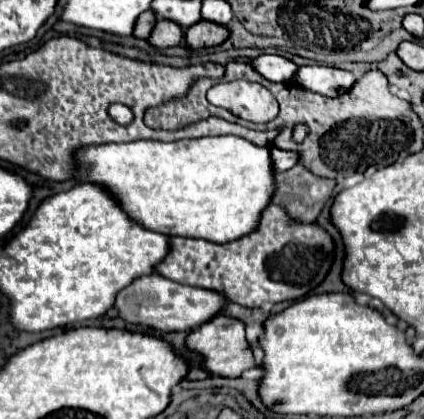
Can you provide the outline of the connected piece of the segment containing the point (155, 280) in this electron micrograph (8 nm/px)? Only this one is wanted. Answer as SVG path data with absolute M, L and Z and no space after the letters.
M147 275L131 283L117 297L115 307L125 321L141 323L159 331L187 331L203 325L207 319L213 319L227 307L227 299L219 299L215 291L203 291L199 287L189 287L165 279L161 275Z

